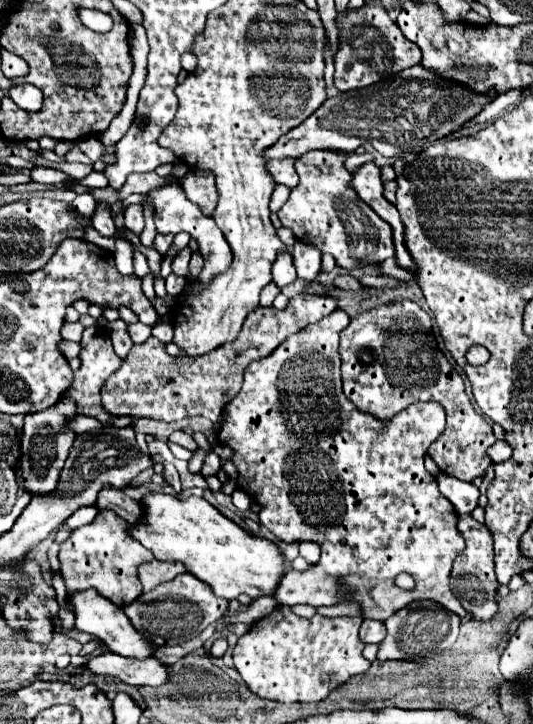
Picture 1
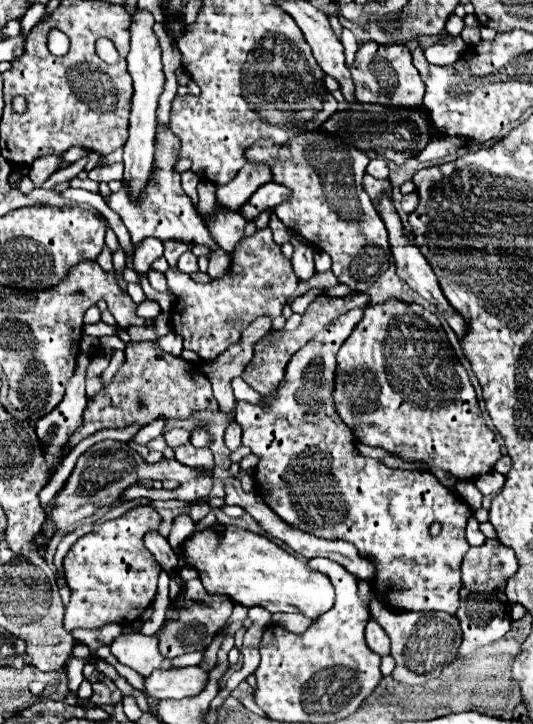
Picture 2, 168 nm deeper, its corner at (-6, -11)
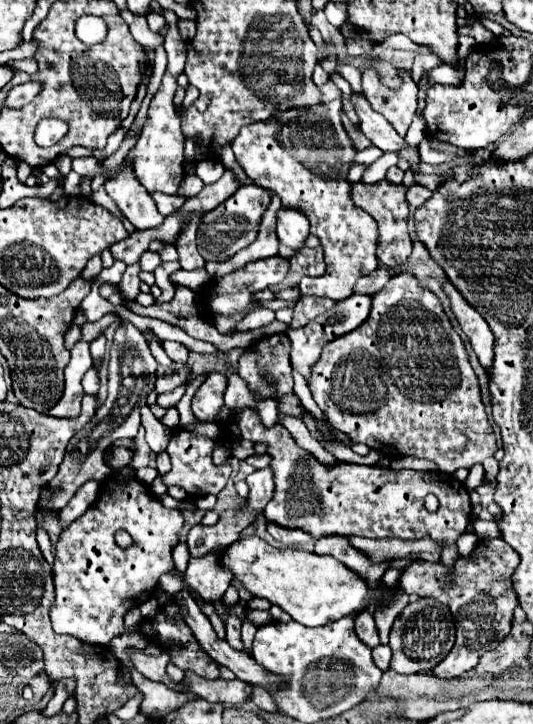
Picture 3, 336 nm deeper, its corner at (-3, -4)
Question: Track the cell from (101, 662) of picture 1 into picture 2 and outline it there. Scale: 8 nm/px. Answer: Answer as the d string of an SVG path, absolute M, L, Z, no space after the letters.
M186 666L174 670L160 670L146 678L146 690L160 700L198 696L208 684L208 672L200 666Z

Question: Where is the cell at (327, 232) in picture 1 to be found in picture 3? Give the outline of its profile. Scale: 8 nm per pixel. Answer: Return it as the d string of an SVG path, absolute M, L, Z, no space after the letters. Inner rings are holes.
M331 101L331 103L319 103L315 107L307 109L293 109L293 111L283 111L277 117L271 117L267 121L257 121L253 125L247 125L245 129L239 131L237 139L233 141L231 149L237 157L237 163L243 167L247 177L261 187L273 189L285 207L299 209L301 213L307 215L311 223L311 235L319 237L323 251L325 251L325 263L327 271L319 278L303 277L299 283L301 295L317 295L317 297L329 297L333 301L347 299L353 293L353 285L357 283L359 277L373 273L379 267L377 261L377 223L369 213L363 213L363 209L357 209L351 199L351 183L347 181L347 169L353 167L353 159L357 155L357 147L351 143L343 123L341 123L341 101ZM295 145L319 145L319 147L339 147L345 153L323 153L323 159L313 159L315 155L311 153L311 159L307 159L303 153L297 153L293 147Z

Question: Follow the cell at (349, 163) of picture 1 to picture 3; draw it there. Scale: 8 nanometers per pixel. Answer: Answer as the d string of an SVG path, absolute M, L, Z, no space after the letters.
M377 181L377 183L353 183L353 201L357 207L365 209L379 225L379 243L377 243L377 257L387 267L397 267L405 263L405 259L411 255L411 239L407 231L407 219L409 219L409 205L405 199L405 187L393 185L389 181Z

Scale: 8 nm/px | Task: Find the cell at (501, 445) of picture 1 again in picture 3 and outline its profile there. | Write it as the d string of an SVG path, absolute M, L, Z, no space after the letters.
M489 457L483 461L483 467L485 467L485 481L493 483L497 473L499 473L499 461L495 457Z

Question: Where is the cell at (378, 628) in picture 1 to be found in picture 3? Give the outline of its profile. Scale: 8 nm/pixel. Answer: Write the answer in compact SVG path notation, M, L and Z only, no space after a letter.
M369 611L357 615L355 631L357 631L357 637L361 641L365 641L365 645L369 645L369 647L377 647L381 643L379 631L377 631L377 625L375 625L375 619L373 619L373 615Z

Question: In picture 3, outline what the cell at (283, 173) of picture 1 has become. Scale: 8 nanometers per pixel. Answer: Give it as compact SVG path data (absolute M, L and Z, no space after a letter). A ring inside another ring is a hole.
M241 185L235 191L235 195L229 197L229 201L225 201L217 209L209 211L203 217L203 221L199 223L197 247L199 247L201 257L205 261L225 261L227 257L231 257L233 253L237 253L245 245L253 243L253 239L257 237L261 215L269 207L269 203L271 203L271 191L269 189L263 189L257 185ZM247 217L257 217L257 219L247 219Z

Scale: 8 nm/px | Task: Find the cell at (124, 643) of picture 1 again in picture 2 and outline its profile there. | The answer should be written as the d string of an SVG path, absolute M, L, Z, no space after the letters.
M130 634L130 636L118 636L112 642L112 654L118 658L120 664L136 670L140 676L150 676L154 670L168 670L178 668L180 664L200 664L204 658L202 652L184 654L178 658L164 658L158 652L158 638L156 635L144 636L144 634Z

